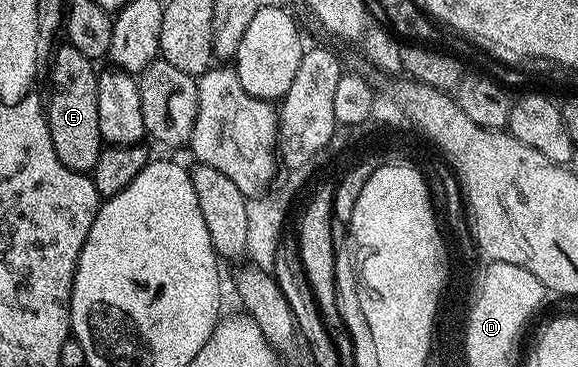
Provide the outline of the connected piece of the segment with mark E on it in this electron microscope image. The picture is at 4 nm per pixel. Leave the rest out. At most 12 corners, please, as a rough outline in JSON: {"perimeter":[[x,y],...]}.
{"perimeter":[[70,48],[51,62],[45,113],[65,168],[94,170],[99,74]]}

